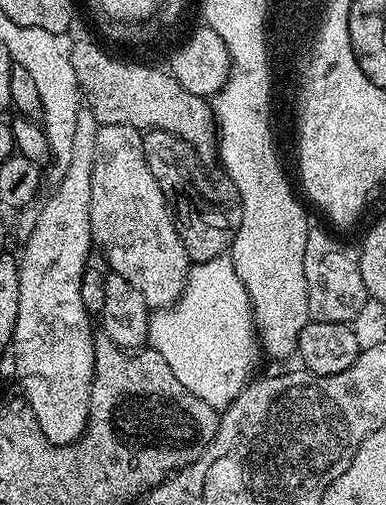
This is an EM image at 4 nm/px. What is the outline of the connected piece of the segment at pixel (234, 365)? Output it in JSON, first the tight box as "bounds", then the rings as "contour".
{"bounds":[148,256,260,412],"contour":[[[229,256],[191,265],[186,276],[186,286],[178,301],[173,306],[158,308],[151,313],[148,342],[153,350],[164,356],[176,380],[180,380],[180,384],[184,384],[192,396],[200,396],[204,404],[219,412],[232,405],[236,396],[240,396],[240,392],[251,381],[250,373],[260,359],[260,343],[250,297],[240,276],[236,276],[236,268]]]}

